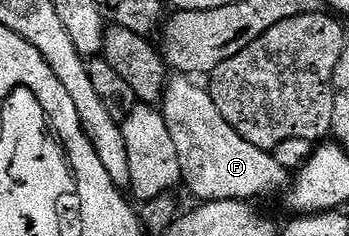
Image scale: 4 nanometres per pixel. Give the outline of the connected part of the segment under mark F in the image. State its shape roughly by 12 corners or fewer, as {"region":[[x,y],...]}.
{"region":[[191,78],[161,111],[196,201],[254,201],[289,180]]}

